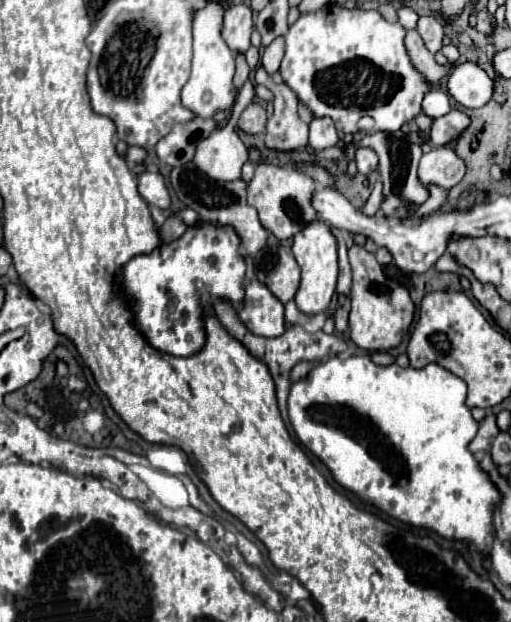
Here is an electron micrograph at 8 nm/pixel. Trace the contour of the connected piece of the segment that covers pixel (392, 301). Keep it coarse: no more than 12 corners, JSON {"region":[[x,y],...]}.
{"region":[[348,250],[350,338],[392,350],[408,334],[414,302],[374,254]]}

